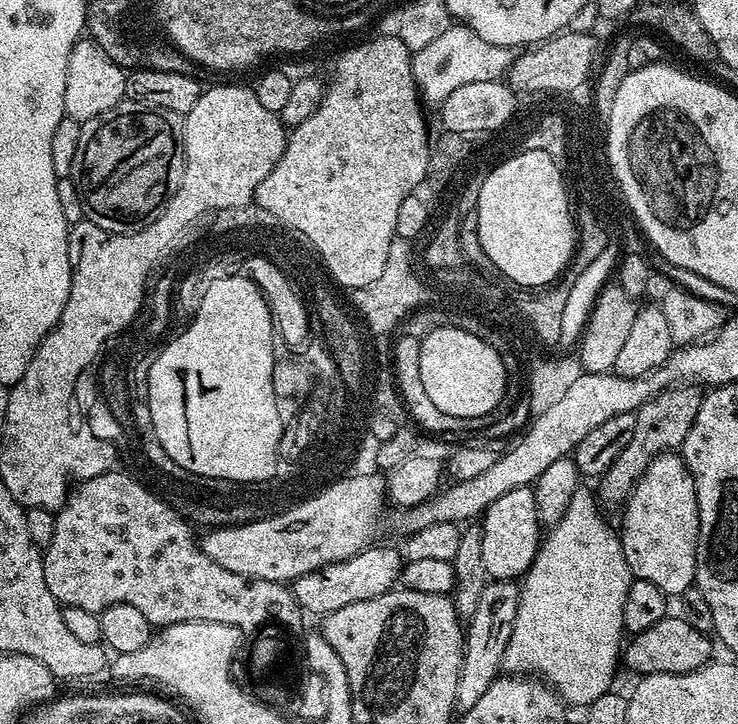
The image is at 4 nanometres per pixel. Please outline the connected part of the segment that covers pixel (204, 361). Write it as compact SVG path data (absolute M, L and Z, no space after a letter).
M224 274L220 278L205 290L204 297L195 305L196 324L190 325L188 329L185 327L178 338L171 339L151 364L146 401L154 430L158 434L158 442L162 442L163 448L171 451L171 461L180 460L188 464L188 468L196 468L196 472L212 472L212 476L244 476L244 480L252 480L252 476L268 476L268 472L272 472L272 448L276 448L276 432L280 432L280 424L276 424L276 404L272 404L272 384L268 384L268 372L272 372L268 365L272 361L272 352L268 352L268 323L273 319L263 294L248 276Z

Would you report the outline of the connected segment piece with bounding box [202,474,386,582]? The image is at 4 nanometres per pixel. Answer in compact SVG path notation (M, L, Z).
M383 475L354 479L335 486L295 512L205 531L202 547L218 566L226 566L226 570L234 570L234 574L253 576L255 580L291 582L302 574L354 558L354 554L373 547L380 532L379 522L384 518L384 504L386 480Z

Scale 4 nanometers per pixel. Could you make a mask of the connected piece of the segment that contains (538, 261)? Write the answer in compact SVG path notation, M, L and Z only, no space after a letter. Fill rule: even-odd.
M532 150L530 154L522 154L520 160L511 159L506 162L501 159L496 176L492 176L482 188L480 204L477 207L477 232L481 240L482 248L489 254L491 262L504 276L516 276L516 279L524 280L524 284L540 284L540 280L548 280L560 264L564 264L564 256L568 256L568 244L572 244L572 232L568 232L571 212L562 206L562 194L560 184L554 178L554 169L552 169L552 160L547 160L540 150Z

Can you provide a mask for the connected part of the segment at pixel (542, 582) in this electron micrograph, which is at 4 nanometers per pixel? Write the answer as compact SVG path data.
M581 486L576 489L566 514L562 514L560 521L547 529L534 562L522 577L518 614L514 614L510 642L506 642L502 665L505 673L520 678L539 678L547 687L553 688L568 706L590 705L594 698L602 698L602 694L613 687L616 663L621 663L622 641L626 636L622 610L634 579L617 529L604 521L605 513L598 507L597 497L593 493L591 496L586 488Z

